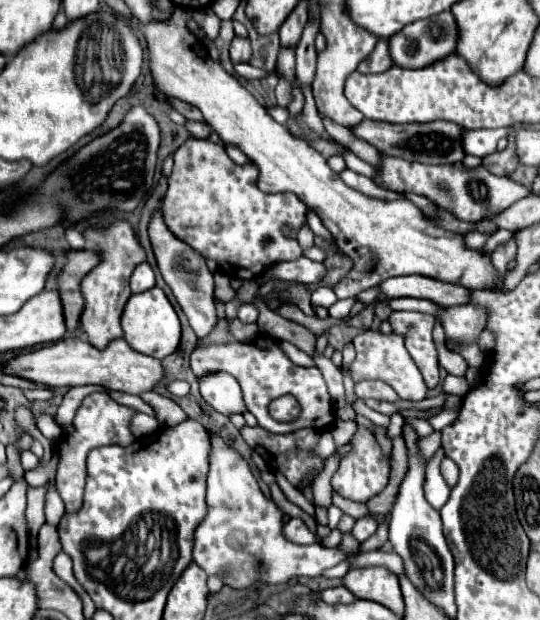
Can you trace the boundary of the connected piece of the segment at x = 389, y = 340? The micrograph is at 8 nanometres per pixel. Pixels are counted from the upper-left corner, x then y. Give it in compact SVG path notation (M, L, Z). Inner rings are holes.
M364 331L356 337L356 359L350 365L350 373L354 381L364 381L364 379L380 379L388 383L400 399L406 401L422 401L426 397L428 387L422 379L422 373L418 371L416 363L412 361L410 353L404 347L404 339L396 333L384 335L380 331Z

